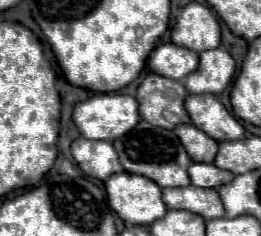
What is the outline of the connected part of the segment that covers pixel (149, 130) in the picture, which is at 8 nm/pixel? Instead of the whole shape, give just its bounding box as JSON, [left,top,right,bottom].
[113,120,191,188]

